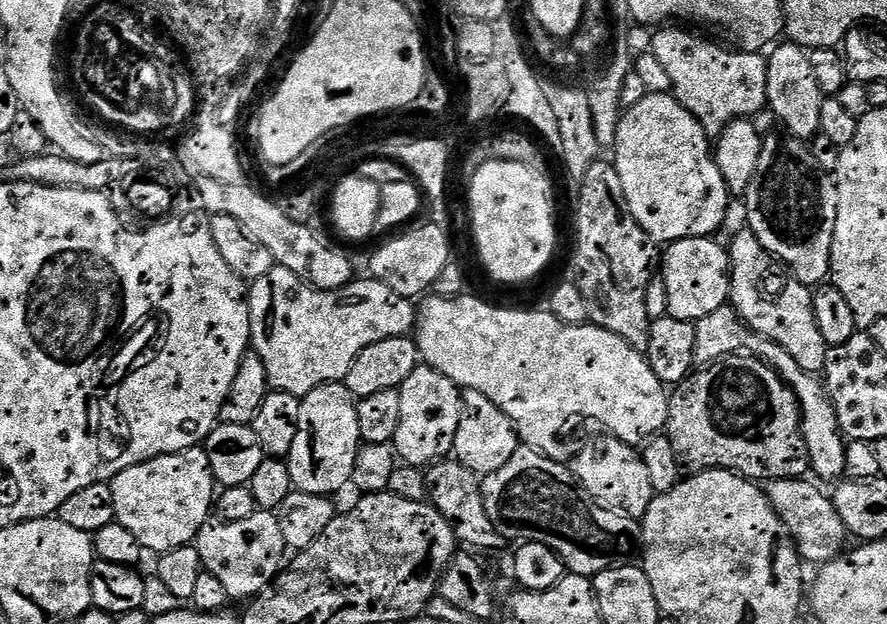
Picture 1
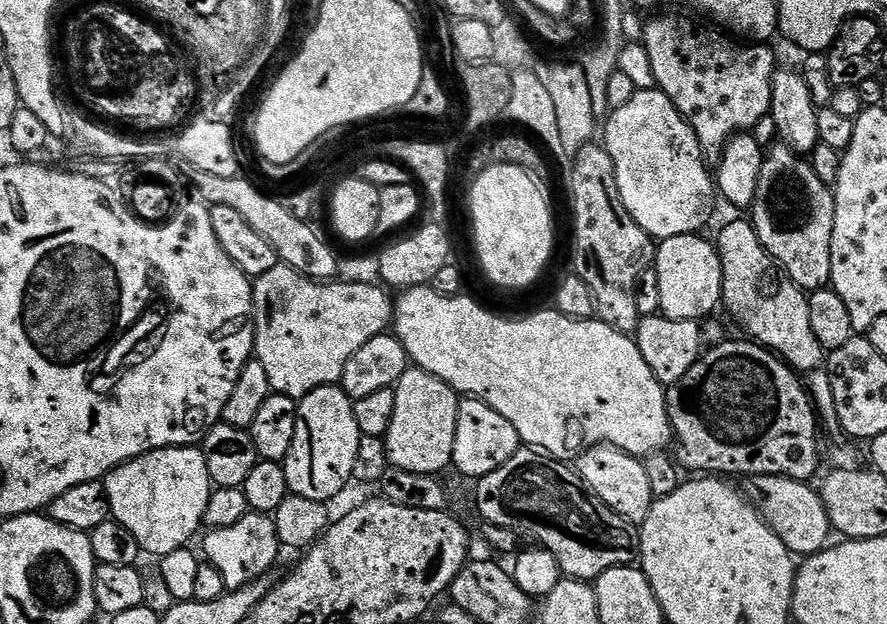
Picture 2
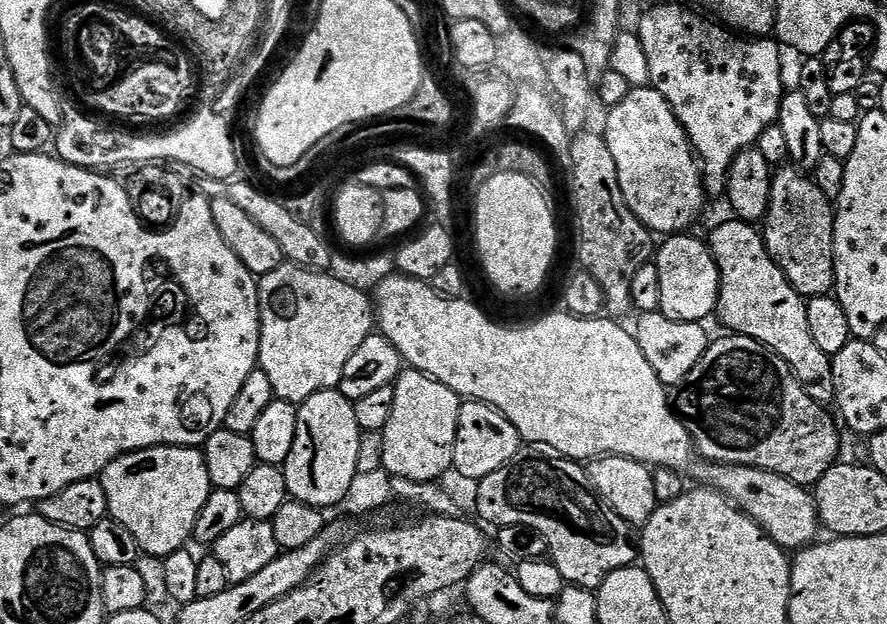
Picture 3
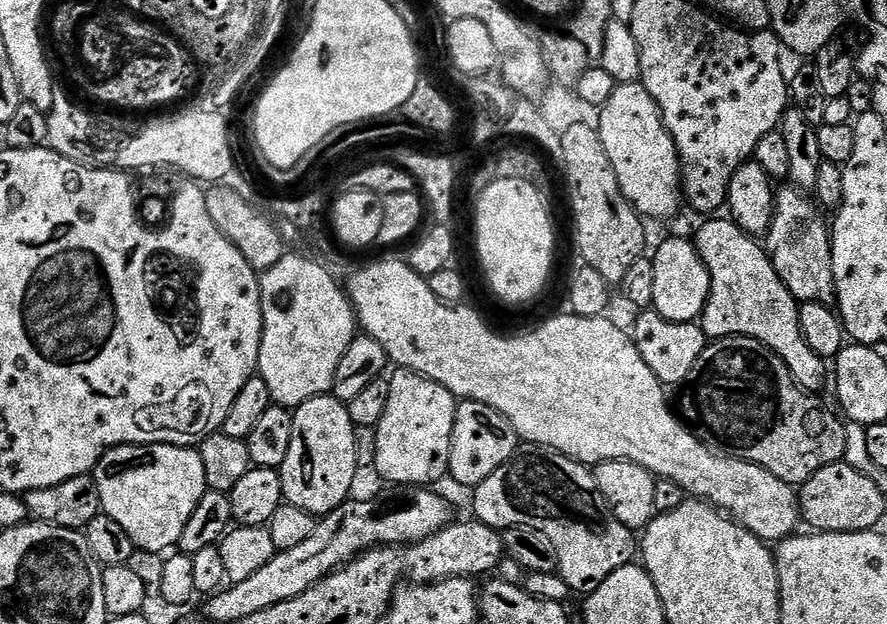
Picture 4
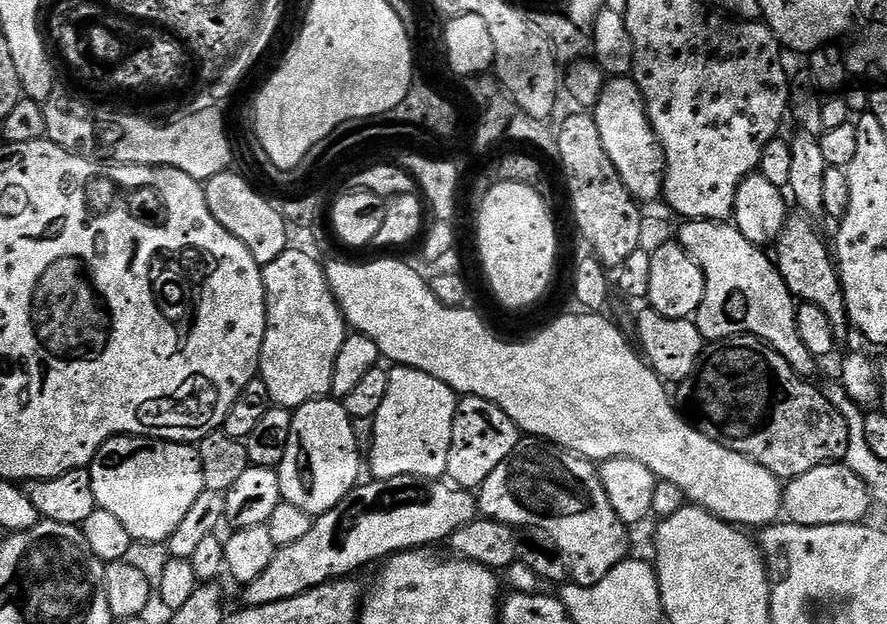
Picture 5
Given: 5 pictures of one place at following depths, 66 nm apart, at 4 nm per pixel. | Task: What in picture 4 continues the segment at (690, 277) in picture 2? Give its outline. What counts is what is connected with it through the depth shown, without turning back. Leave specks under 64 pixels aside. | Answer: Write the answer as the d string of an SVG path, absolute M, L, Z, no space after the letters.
M672 236L664 240L650 256L654 266L654 302L652 308L662 318L674 323L693 323L704 315L704 307L710 294L710 274L704 259L698 254L691 239Z

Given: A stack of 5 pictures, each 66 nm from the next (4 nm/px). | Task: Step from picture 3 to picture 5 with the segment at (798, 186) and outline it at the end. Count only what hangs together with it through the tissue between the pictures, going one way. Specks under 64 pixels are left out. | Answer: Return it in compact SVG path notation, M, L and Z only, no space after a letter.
M789 215L774 245L774 263L797 301L813 304L818 310L822 310L822 314L826 314L834 331L844 334L844 331L849 331L850 321L844 301L844 291L840 285L840 273L829 245L828 248L824 245L812 224L815 223L803 215Z

